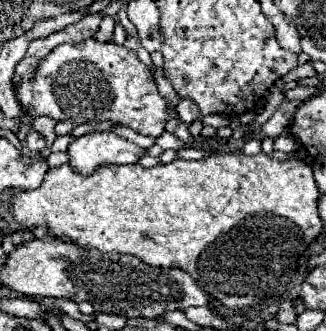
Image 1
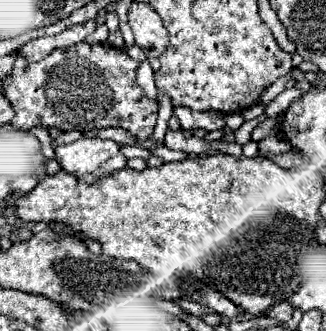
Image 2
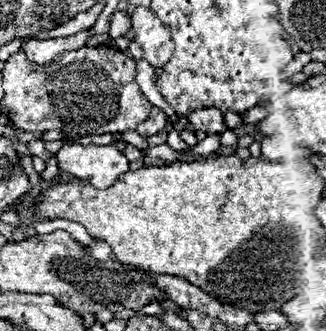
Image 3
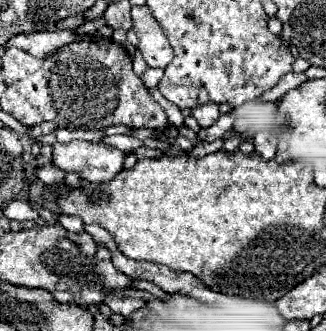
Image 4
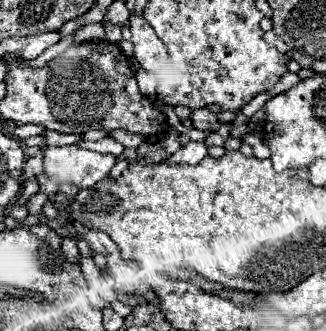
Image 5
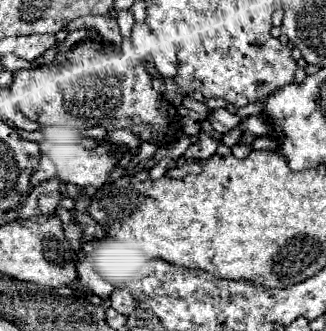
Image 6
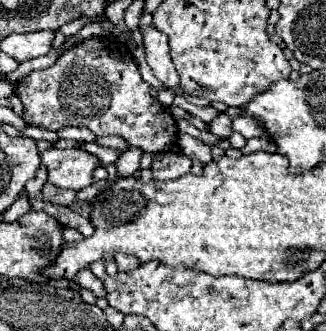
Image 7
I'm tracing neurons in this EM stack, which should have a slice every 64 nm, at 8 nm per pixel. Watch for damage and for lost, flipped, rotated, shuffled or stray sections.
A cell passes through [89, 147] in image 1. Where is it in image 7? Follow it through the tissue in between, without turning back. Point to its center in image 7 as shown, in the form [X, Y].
[73, 169]

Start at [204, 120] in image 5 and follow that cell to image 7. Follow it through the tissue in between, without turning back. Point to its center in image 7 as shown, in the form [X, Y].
[221, 126]

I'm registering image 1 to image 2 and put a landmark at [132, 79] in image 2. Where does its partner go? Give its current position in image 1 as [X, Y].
[136, 76]

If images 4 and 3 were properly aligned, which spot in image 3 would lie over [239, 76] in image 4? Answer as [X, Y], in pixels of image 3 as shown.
[240, 81]

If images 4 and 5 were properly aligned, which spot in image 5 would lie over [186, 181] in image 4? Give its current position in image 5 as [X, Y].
[181, 183]

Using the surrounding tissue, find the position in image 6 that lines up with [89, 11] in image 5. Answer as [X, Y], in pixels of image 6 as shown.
[88, 11]

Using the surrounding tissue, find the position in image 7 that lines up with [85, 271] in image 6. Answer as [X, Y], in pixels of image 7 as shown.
[79, 273]

